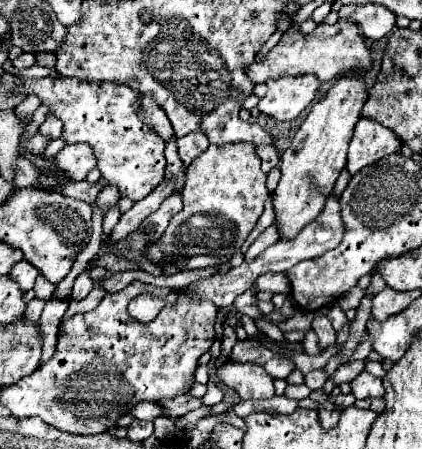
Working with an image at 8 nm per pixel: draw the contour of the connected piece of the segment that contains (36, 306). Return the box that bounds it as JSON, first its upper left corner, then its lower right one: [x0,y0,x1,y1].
[26,298,46,328]

